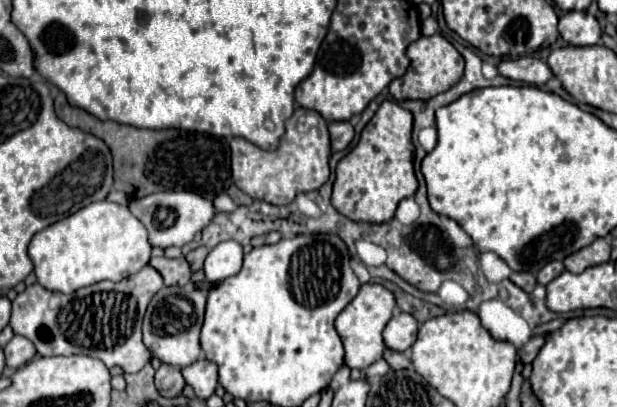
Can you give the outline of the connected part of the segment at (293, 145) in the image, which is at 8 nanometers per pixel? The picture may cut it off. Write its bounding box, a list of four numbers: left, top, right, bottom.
[230,107,330,205]

